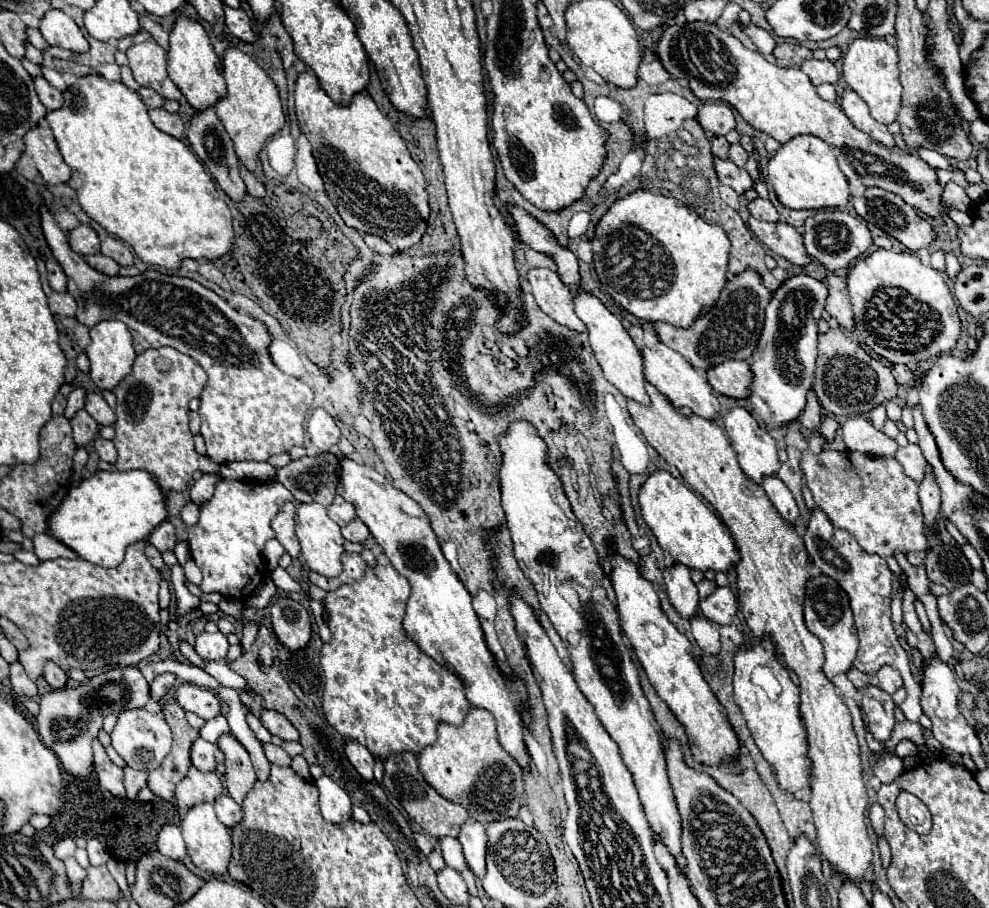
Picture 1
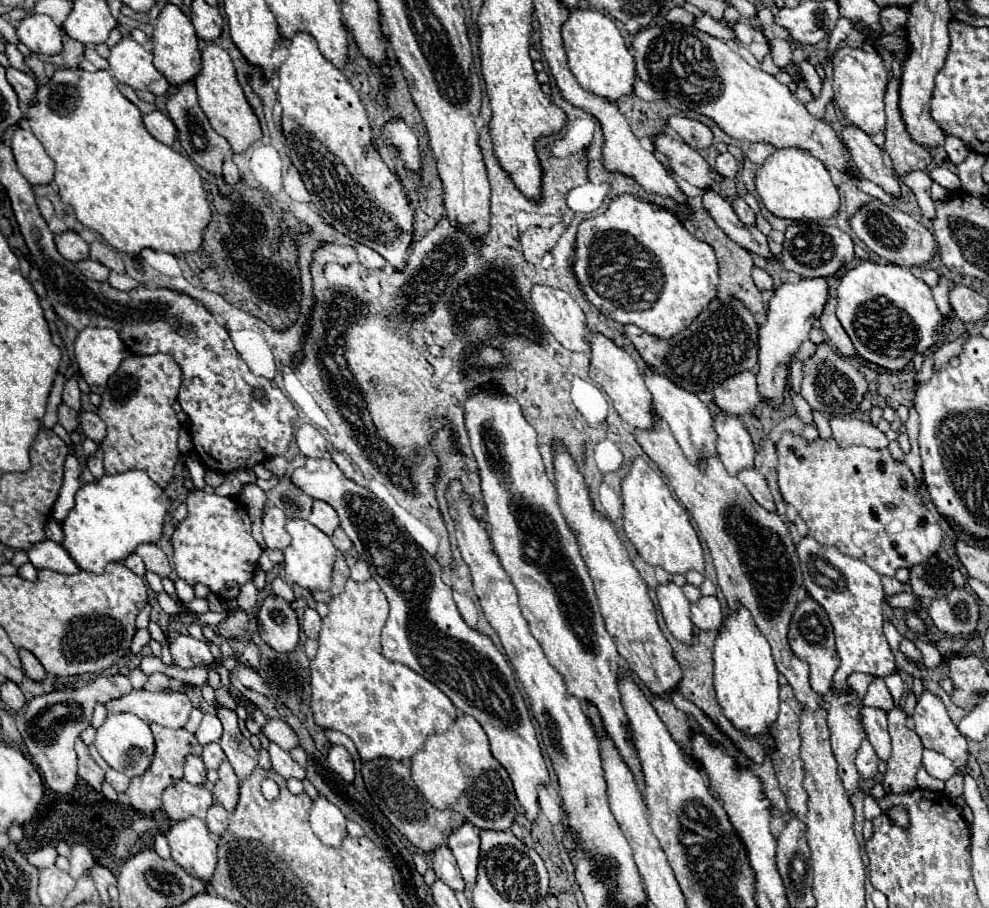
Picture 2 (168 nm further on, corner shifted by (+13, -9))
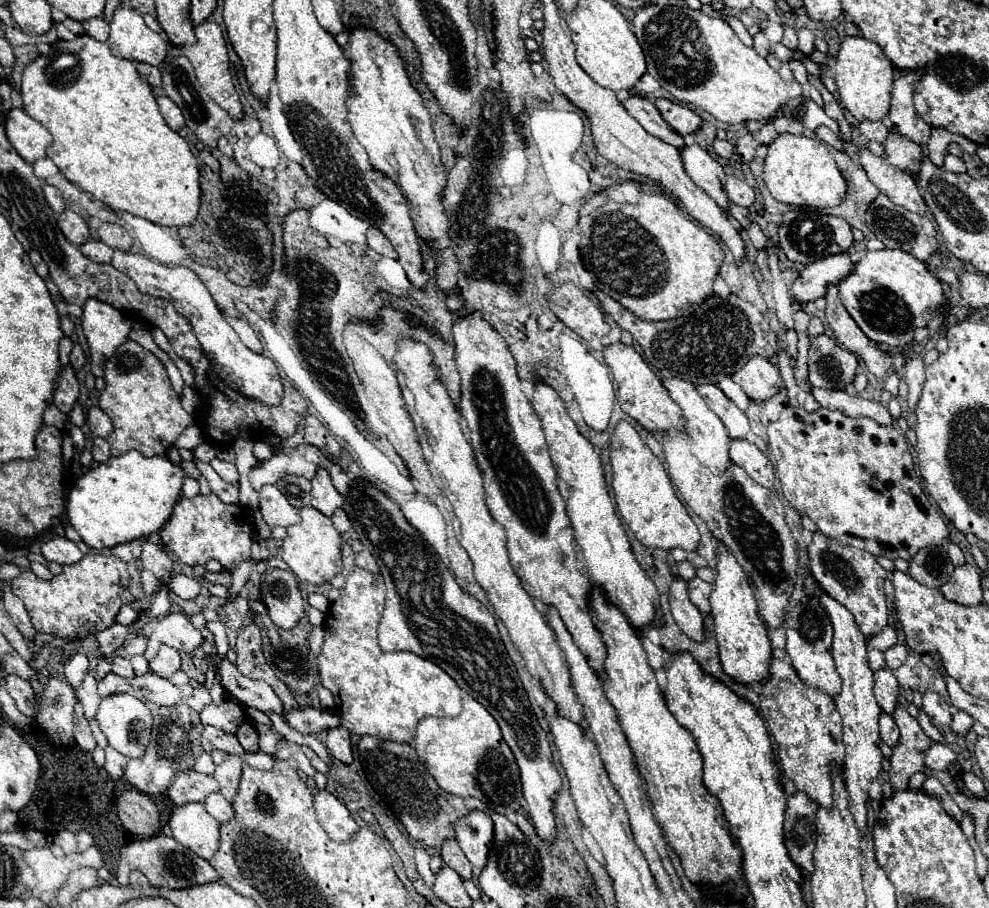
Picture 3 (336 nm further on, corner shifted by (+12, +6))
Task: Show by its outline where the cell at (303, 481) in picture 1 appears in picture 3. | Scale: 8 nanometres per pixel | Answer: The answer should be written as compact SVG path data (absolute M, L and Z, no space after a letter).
M285 476L283 480L277 482L277 488L287 496L287 500L295 506L301 508L305 504L309 504L309 490L311 490L311 482L303 476Z

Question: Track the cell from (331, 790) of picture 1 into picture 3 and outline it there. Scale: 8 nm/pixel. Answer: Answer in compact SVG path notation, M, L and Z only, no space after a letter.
M317 790L315 812L319 824L335 842L345 842L353 838L355 832L359 830L359 824L353 818L353 814L347 810L347 806L327 790Z

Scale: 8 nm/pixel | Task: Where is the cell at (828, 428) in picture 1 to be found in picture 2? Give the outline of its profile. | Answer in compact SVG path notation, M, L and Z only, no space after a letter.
M790 391L790 395L792 395L792 401L794 401L794 407L796 407L796 411L798 411L798 415L800 415L800 419L806 423L806 425L812 425L812 427L816 427L816 423L814 423L814 419L812 419L812 409L810 409L810 405L800 397L800 395L796 395L796 393L792 393Z

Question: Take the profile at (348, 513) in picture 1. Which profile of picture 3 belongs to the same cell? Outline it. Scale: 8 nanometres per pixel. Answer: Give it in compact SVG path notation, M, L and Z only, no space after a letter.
M319 468L319 472L311 480L311 484L313 484L313 488L311 488L311 506L315 506L325 516L331 516L343 504L343 498L335 490L335 486L331 484L329 472Z

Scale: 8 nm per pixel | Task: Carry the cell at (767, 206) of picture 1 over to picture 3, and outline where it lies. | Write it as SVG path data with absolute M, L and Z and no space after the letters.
M727 176L725 190L727 190L729 200L735 202L735 204L739 204L739 206L753 206L753 202L757 198L755 190L747 182L743 182L743 180L735 178L735 176Z

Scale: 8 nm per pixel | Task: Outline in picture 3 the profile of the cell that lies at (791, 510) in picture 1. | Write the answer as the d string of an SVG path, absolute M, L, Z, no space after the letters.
M743 438L731 440L729 456L731 456L731 462L741 466L757 484L761 484L765 488L773 488L775 468L771 464L771 460L755 444L751 444Z

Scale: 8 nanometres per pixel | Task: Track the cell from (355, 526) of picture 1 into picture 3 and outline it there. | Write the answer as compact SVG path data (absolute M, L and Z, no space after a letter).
M341 508L331 516L331 522L333 522L333 526L335 526L335 530L337 530L339 534L345 534L345 532L351 530L351 522L349 522L347 514L345 514Z

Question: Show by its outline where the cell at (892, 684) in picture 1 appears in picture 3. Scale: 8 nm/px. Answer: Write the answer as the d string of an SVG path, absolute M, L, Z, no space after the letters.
M881 668L875 672L873 694L875 694L875 700L881 706L881 710L887 714L893 714L893 710L897 706L897 698L899 698L899 682L895 680L895 676L889 668Z

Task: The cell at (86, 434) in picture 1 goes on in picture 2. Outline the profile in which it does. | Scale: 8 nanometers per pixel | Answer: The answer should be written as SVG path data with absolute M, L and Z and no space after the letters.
M62 403L62 405L58 407L58 423L60 423L68 433L72 433L72 431L78 429L78 413Z

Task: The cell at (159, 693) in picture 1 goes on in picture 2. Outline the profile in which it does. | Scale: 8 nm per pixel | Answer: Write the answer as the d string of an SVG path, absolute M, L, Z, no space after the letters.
M162 673L150 675L148 681L146 681L146 685L144 685L146 691L166 691L168 687L170 687L170 679L166 675L162 675Z

